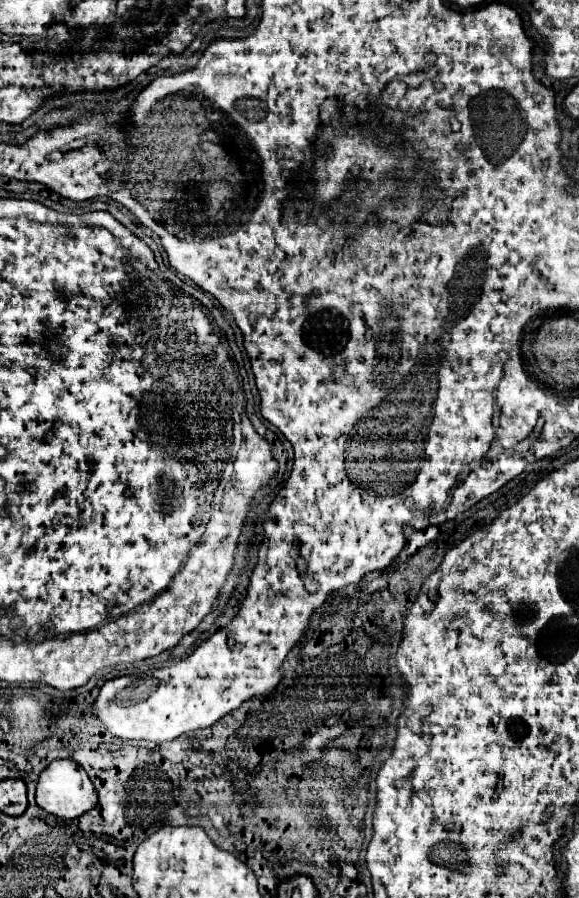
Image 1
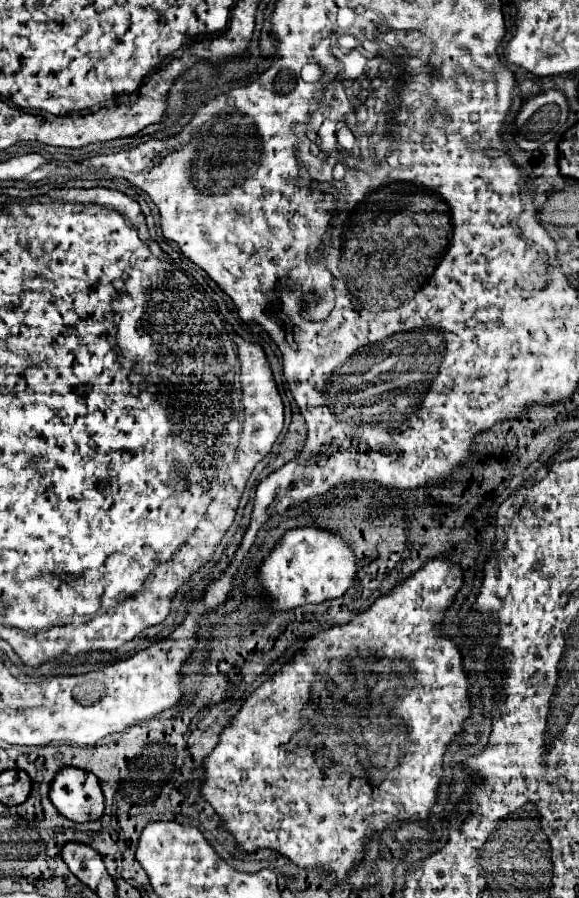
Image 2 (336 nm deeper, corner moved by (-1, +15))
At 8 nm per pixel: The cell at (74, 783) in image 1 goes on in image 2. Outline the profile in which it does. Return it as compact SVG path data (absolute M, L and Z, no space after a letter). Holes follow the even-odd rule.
M66 767L50 785L50 801L70 821L96 821L104 815L104 795L94 773Z

